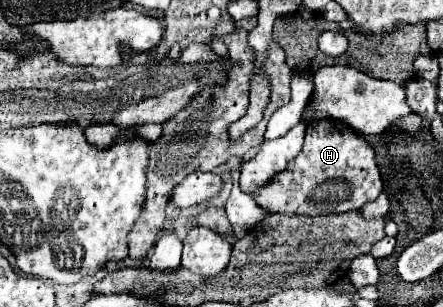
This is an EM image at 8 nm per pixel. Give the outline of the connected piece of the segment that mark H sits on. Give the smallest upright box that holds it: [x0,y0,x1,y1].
[253,119,383,217]

